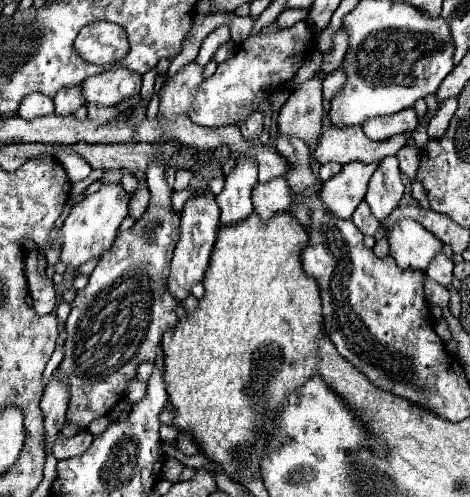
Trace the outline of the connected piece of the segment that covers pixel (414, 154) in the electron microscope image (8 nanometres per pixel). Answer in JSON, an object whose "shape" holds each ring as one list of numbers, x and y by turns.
{"shape":[[403,146,397,152,397,160,399,160,401,172,413,180,417,166,419,166,419,148,417,146]]}

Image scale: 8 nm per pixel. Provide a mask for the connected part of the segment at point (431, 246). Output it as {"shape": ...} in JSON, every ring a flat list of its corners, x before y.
{"shape":[[399,220,389,230,391,256,403,270,427,270,427,264,441,252,443,242,437,240,415,220]]}

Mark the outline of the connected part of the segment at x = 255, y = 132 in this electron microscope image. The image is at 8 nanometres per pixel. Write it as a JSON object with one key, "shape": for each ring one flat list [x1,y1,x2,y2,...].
{"shape":[[258,111,253,112,251,116,247,116,247,120,241,124,241,134,247,138,247,140,253,140,253,138,259,138,261,132,263,132,264,115]]}

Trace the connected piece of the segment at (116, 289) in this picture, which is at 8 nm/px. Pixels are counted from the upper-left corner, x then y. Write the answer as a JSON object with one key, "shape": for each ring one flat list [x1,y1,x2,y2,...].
{"shape":[[153,160,147,166,147,186,151,192,147,212,135,222,133,228,119,232,111,250,99,258,89,282,71,302,71,312,65,322,65,356,63,362,57,366,53,376,69,386,69,408,67,408,67,422,77,424,79,428,87,428,91,420,105,416,119,400,123,400,127,384,135,378,135,370,141,362,153,362,157,356,157,348,161,346,163,332,175,328,177,314,175,308,181,306,167,292,167,276,169,264,179,240,179,224,181,216,171,206,173,190,167,184,165,168,159,160]]}

